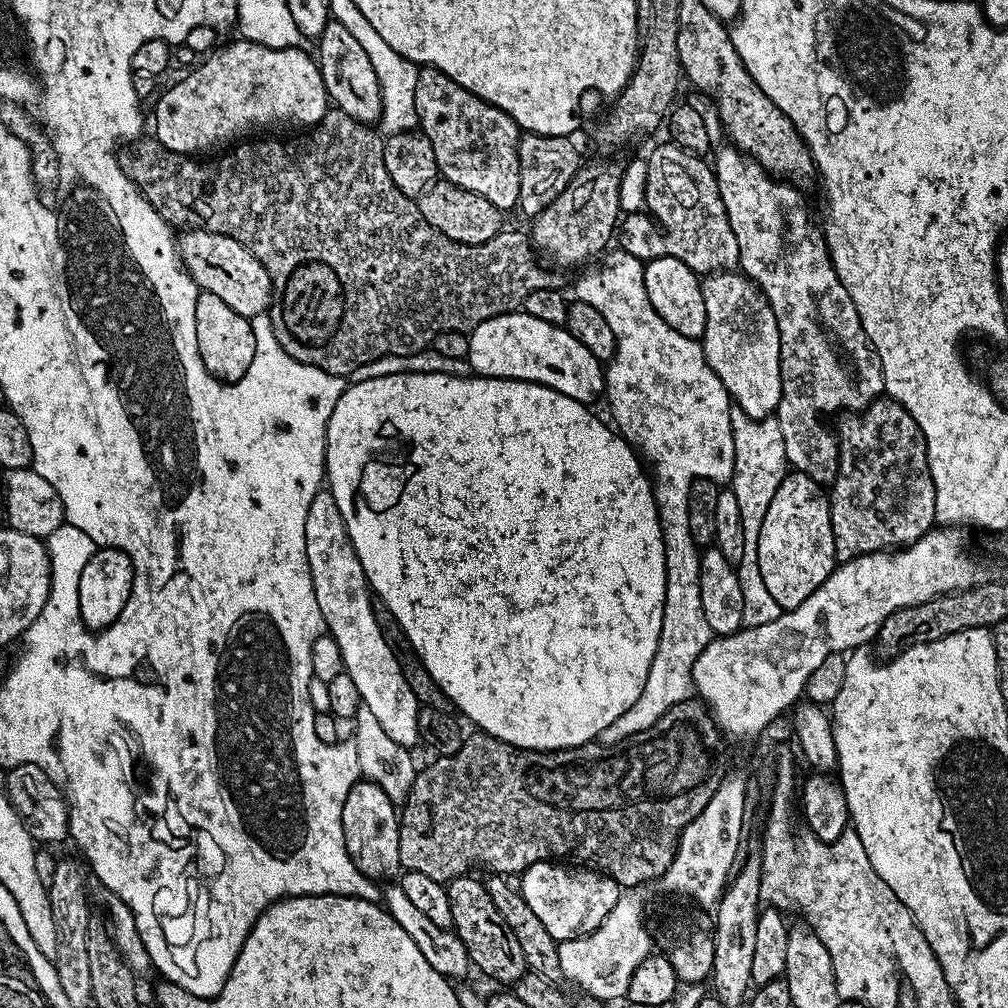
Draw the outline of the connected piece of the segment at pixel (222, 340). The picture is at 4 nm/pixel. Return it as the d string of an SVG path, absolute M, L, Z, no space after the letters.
M201 291L196 303L196 333L198 354L210 375L225 382L235 382L247 376L256 349L256 329L251 319L235 313L217 295Z

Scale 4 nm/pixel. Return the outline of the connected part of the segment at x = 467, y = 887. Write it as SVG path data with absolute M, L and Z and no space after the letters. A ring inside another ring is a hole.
M457 875L447 883L450 898L452 928L462 940L471 965L488 978L500 982L502 986L512 986L515 980L520 980L524 972L529 971L526 954L522 954L522 946L518 946L518 938L514 938L514 930L504 921L504 917L496 908L485 883L479 879Z

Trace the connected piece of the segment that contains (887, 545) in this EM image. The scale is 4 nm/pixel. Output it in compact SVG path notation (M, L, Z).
M891 398L875 400L863 412L844 414L839 420L840 425L834 428L834 435L840 445L838 474L830 486L837 561L852 560L855 556L865 556L871 552L895 550L931 532L936 524L934 478L930 474L926 442L918 422L914 422L912 415Z

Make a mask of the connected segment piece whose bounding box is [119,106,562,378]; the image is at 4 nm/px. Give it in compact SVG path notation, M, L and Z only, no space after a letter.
M332 106L317 124L293 136L296 136L293 140L253 139L251 142L237 143L235 147L228 150L233 152L225 151L223 153L225 156L217 164L212 161L212 158L205 159L208 161L203 164L200 161L203 159L189 158L180 155L179 152L166 150L166 146L159 144L155 138L148 138L148 140L137 138L119 153L120 166L124 173L136 183L140 193L154 205L169 225L186 224L182 226L187 226L189 229L203 228L206 231L228 235L258 258L258 262L266 268L272 283L270 307L272 329L282 350L286 350L290 358L303 364L318 366L318 370L326 370L335 376L348 378L358 366L366 366L366 362L374 362L383 356L409 356L415 352L425 351L431 345L432 339L446 330L471 333L473 328L477 328L479 324L490 318L523 309L526 294L534 294L534 290L561 287L561 273L556 270L547 272L539 264L541 261L532 247L532 241L525 233L523 236L520 232L501 230L494 238L490 238L490 242L460 244L457 240L446 238L446 234L434 230L434 226L430 226L430 222L422 218L419 203L413 197L402 194L402 190L394 186L390 174L386 174L385 137L371 123L364 123L344 113L342 109Z

